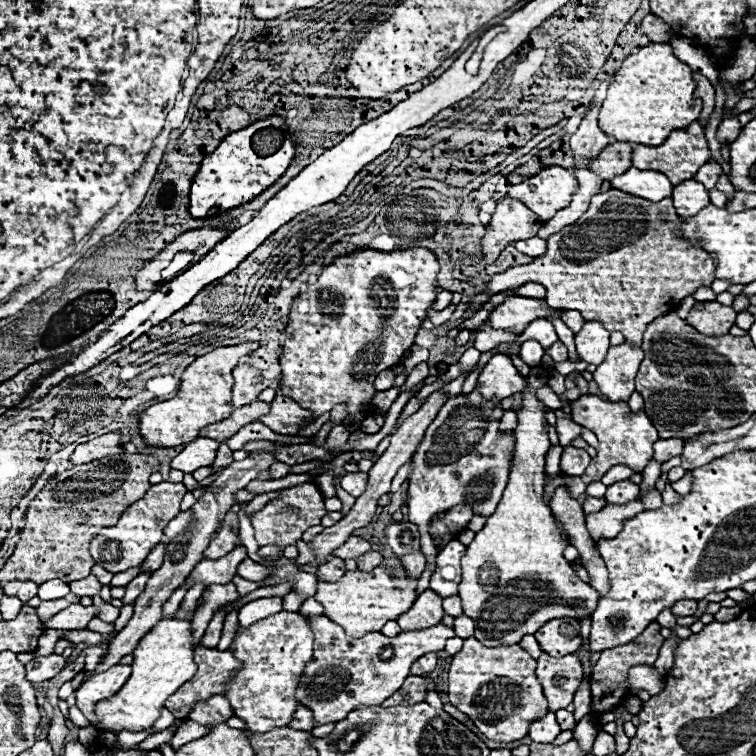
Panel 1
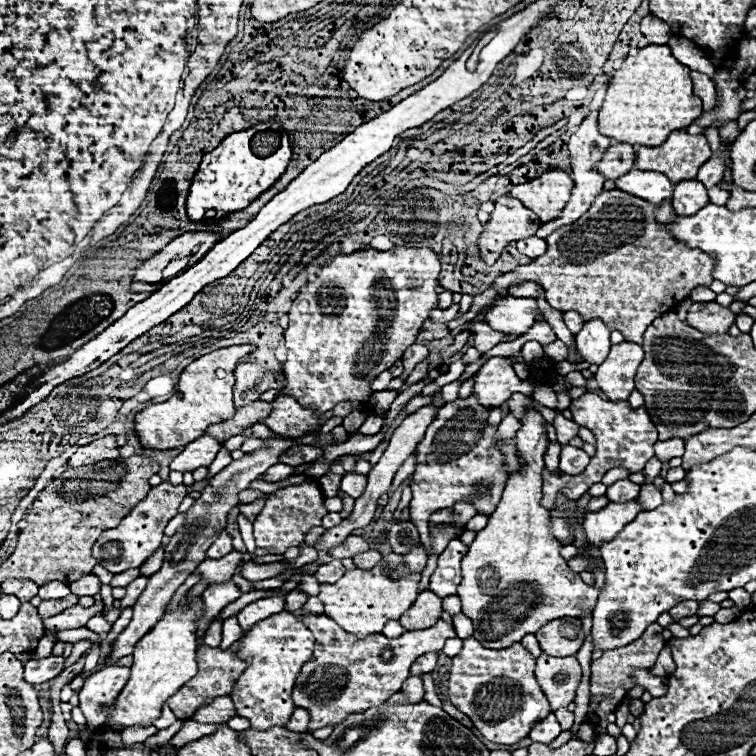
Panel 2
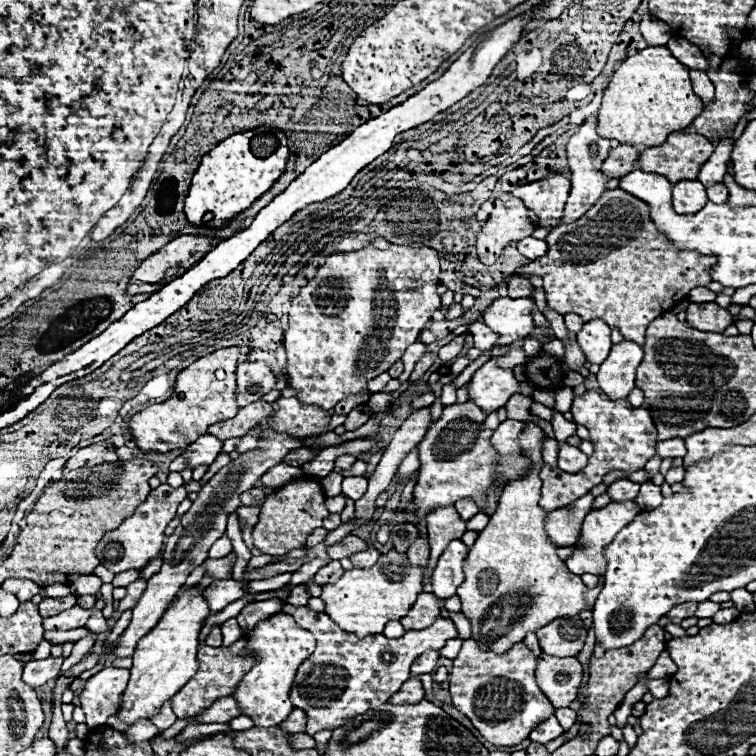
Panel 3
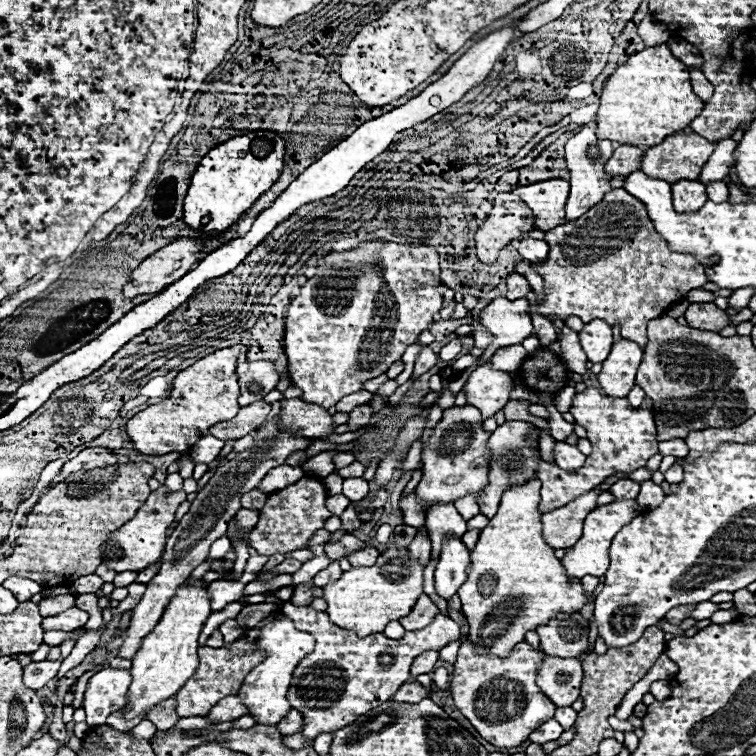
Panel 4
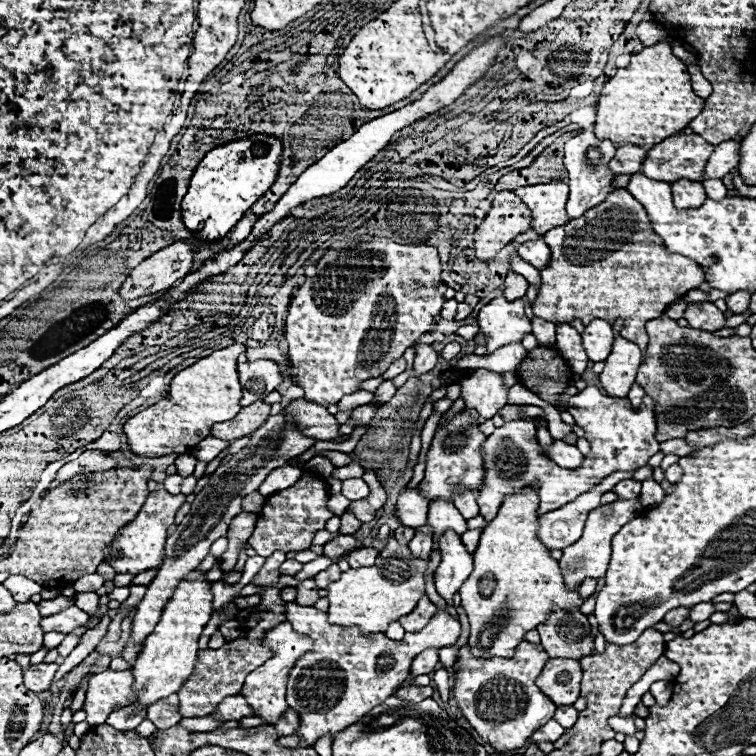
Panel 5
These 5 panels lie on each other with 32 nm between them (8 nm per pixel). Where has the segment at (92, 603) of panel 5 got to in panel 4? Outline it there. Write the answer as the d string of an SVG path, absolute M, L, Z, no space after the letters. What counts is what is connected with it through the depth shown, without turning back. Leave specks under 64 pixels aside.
M80 594L80 596L76 596L76 606L86 610L86 612L94 612L96 610L96 602L98 602L96 594Z

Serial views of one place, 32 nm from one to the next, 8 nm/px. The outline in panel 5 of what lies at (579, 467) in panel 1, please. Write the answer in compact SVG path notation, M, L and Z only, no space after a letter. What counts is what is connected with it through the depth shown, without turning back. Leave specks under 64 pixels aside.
M554 440L554 444L550 446L550 460L566 470L574 470L574 468L582 466L584 454L580 454L576 446L570 446L562 440Z

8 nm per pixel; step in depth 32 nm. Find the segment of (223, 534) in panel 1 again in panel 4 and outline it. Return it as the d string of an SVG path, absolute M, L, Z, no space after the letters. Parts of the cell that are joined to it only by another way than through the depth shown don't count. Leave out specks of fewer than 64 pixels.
M222 536L218 538L212 548L210 548L210 558L224 558L226 552L230 550L230 538L228 536Z

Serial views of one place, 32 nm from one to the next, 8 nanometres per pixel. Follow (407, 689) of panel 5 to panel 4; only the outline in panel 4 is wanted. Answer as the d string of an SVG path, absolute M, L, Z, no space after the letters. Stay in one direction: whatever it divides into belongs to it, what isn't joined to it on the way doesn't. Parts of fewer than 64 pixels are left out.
M412 680L412 682L406 682L406 684L392 696L392 700L416 704L416 702L424 700L426 696L428 696L428 690L426 690L422 684L418 684L416 680Z

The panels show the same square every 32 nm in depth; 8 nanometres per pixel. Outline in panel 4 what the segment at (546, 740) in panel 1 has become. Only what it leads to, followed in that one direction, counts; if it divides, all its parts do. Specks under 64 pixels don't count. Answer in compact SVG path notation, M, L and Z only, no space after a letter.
M550 718L548 722L544 722L542 726L538 726L538 728L530 734L530 742L544 744L544 742L550 742L550 740L560 738L562 732L564 732L562 726L558 726L558 722L554 722L554 718Z

